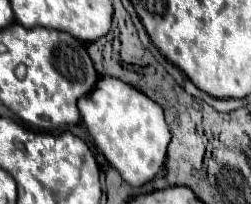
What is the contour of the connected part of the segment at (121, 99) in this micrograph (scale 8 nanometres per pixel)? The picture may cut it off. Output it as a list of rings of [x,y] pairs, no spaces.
[[[108,76],[100,78],[96,88],[78,100],[78,108],[98,150],[128,184],[142,186],[162,170],[166,148],[170,144],[170,128],[164,122],[162,108],[146,94],[118,78]]]

